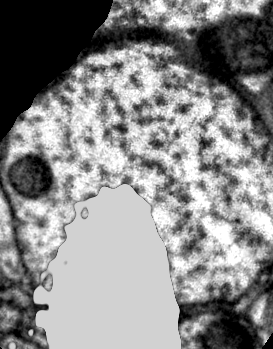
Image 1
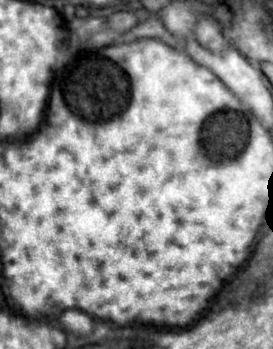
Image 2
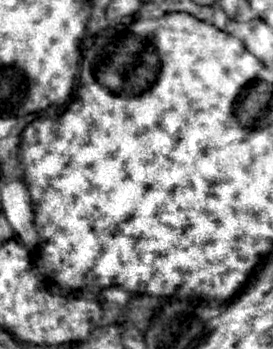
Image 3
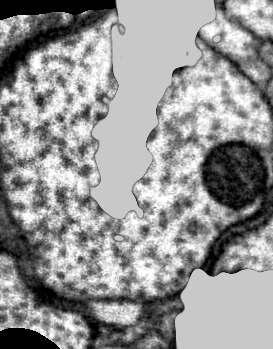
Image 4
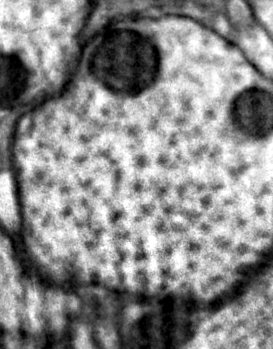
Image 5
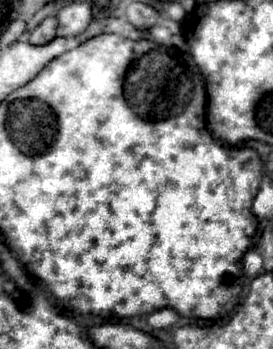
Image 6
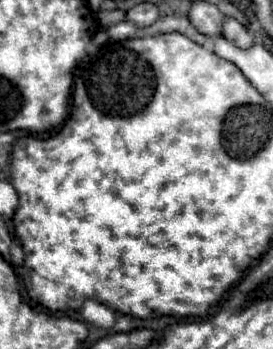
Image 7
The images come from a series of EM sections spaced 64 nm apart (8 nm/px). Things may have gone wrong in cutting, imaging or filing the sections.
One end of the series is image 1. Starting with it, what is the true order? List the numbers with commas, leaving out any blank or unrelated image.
1, 4, 5, 3, 2, 7, 6

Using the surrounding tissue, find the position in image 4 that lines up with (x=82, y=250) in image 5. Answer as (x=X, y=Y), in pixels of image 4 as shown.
(x=52, y=243)

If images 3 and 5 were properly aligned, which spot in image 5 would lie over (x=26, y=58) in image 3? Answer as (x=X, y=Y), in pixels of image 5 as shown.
(x=25, y=50)

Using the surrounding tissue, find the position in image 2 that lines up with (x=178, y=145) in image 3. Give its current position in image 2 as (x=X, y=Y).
(x=145, y=169)

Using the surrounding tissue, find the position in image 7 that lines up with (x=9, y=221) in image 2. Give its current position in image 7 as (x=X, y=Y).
(x=31, y=210)

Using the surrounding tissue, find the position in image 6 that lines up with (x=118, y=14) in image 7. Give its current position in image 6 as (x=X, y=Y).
(x=165, y=16)

